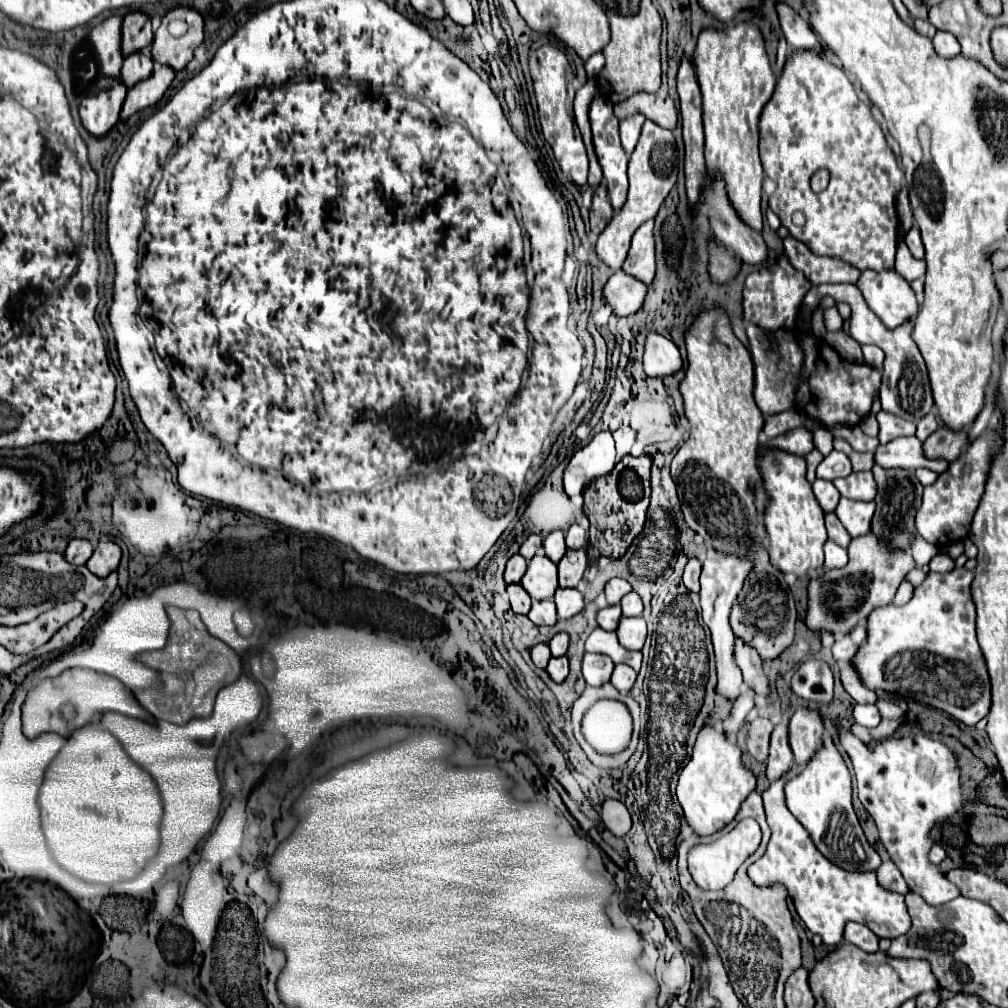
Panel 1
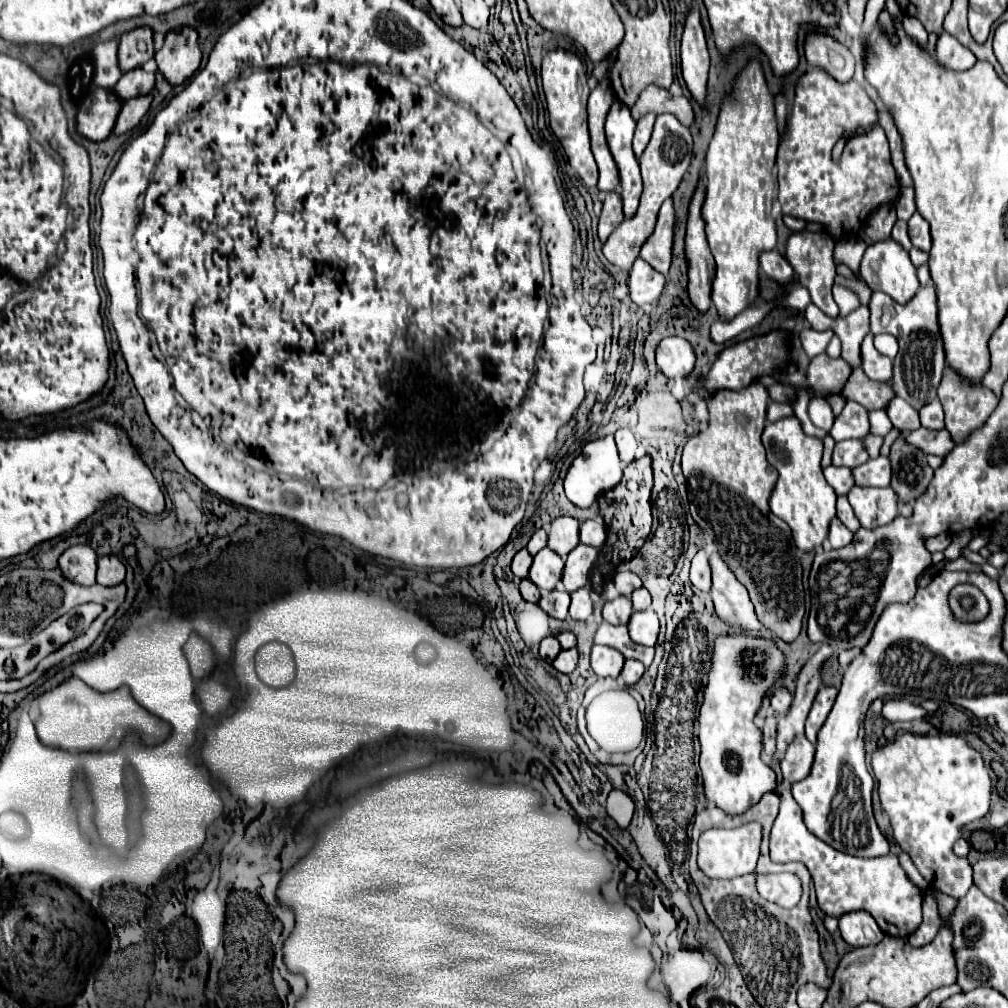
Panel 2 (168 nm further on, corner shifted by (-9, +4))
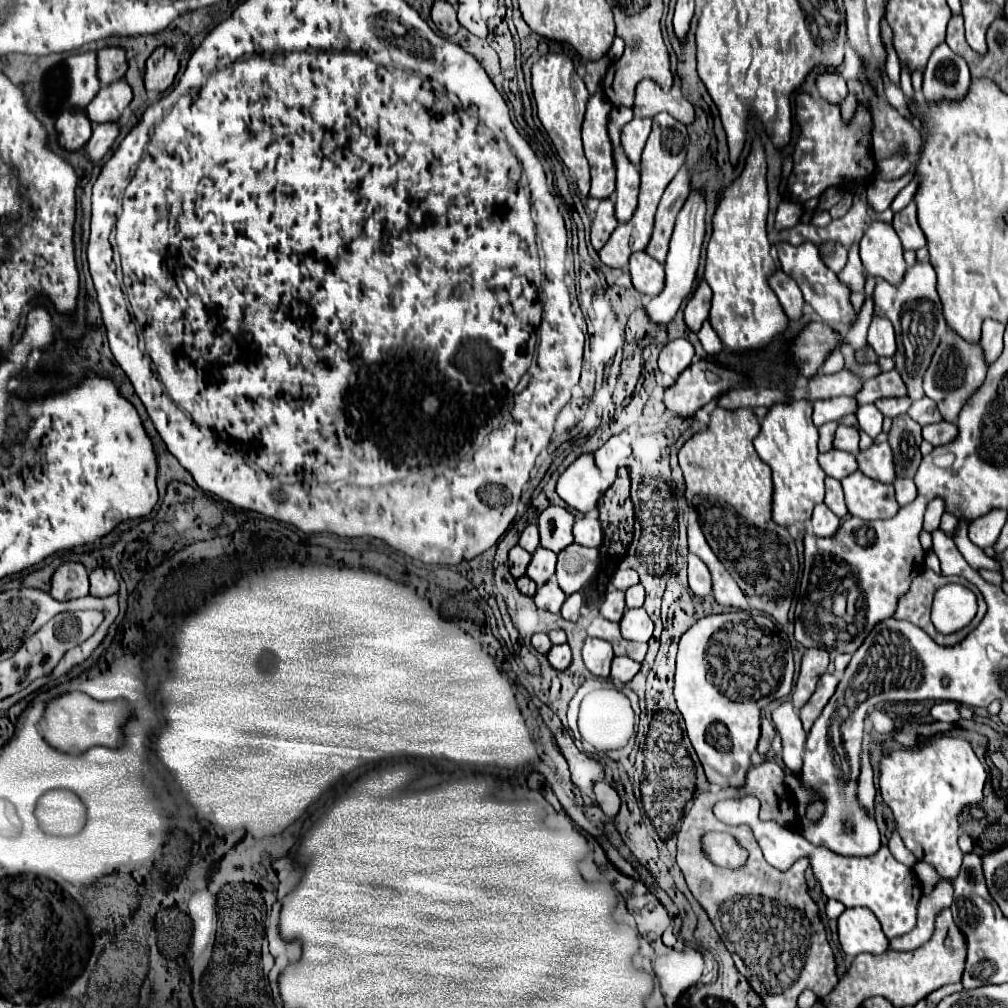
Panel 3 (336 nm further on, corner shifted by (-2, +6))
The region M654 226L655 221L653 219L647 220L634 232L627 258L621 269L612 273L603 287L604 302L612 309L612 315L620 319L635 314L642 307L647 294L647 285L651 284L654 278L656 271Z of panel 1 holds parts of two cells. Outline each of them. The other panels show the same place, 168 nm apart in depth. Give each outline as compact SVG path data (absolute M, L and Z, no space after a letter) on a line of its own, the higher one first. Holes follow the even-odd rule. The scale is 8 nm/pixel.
M653 219L647 220L634 232L627 258L621 267L626 275L633 276L644 285L651 284L656 271L654 226Z
M618 269L607 280L602 294L604 302L612 309L612 315L625 319L642 307L647 285Z

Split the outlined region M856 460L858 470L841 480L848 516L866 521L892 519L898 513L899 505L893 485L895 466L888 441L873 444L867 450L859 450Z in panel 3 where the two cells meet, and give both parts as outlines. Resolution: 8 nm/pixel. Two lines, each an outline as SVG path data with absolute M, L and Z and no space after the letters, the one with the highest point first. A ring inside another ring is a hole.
M888 441L873 444L867 450L859 450L856 455L858 470L868 478L882 483L893 483L895 480L895 466Z
M856 470L841 480L849 515L866 521L892 519L898 513L893 483L882 483Z

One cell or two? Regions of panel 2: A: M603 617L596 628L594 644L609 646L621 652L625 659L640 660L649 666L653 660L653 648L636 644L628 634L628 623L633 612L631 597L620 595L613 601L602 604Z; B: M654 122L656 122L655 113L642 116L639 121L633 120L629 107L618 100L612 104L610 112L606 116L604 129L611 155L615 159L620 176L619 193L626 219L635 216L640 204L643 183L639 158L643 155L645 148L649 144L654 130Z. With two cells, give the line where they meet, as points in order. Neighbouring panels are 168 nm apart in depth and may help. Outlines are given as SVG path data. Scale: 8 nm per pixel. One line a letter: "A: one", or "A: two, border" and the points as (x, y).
A: two, border (601, 620), (609, 621), (612, 624), (627, 625)
B: two, border (636, 121), (631, 138), (631, 147), (638, 159)

